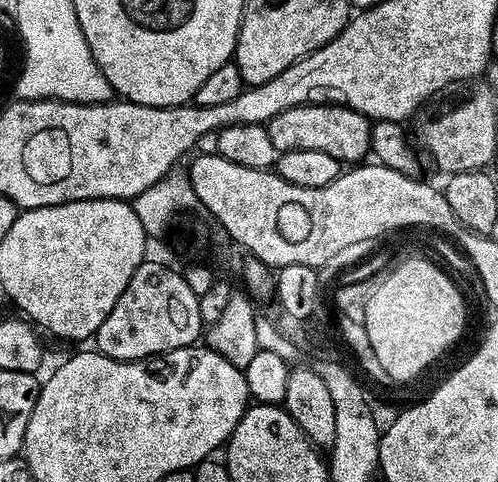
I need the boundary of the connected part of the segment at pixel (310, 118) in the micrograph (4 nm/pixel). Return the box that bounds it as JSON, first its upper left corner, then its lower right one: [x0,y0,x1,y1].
[267,105,370,163]

